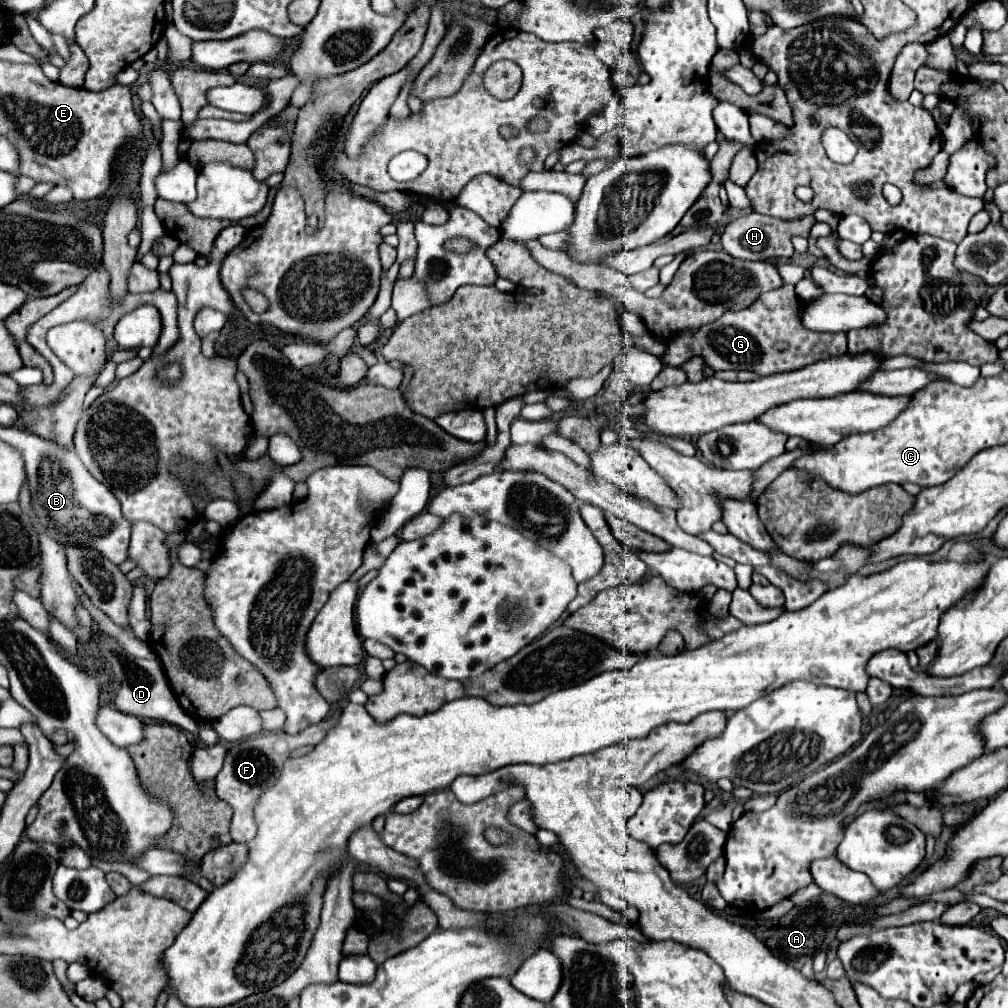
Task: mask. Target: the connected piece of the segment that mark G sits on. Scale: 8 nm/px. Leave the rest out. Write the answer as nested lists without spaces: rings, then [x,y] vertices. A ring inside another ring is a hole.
[[[783,285],[781,289],[763,293],[753,305],[743,311],[727,311],[711,325],[699,329],[699,333],[677,337],[671,341],[663,353],[665,367],[679,367],[693,355],[701,355],[715,371],[733,369],[733,371],[753,371],[757,375],[775,375],[797,371],[807,365],[813,365],[823,359],[839,357],[847,353],[847,335],[845,333],[813,333],[799,325],[799,319],[793,309],[795,285]]]

